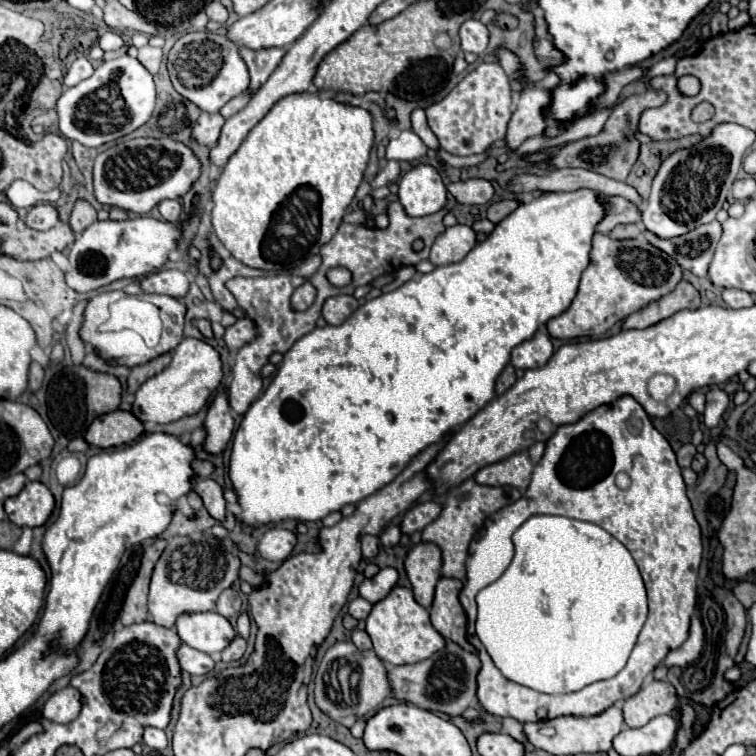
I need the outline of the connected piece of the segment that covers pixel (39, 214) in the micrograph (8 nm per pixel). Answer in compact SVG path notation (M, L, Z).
M43 203L43 205L35 205L29 209L25 223L31 225L31 229L45 231L45 229L51 229L59 223L59 215L57 215L57 209L53 205Z

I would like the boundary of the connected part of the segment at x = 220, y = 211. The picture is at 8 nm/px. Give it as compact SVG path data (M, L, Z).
M305 91L305 93L291 93L285 95L283 99L279 99L271 111L249 131L249 135L243 139L241 147L231 155L231 159L227 161L215 191L213 191L213 211L211 211L211 219L213 219L213 229L219 237L219 241L225 245L227 251L231 251L231 255L239 261L243 261L249 267L257 267L257 269L271 269L277 265L299 265L301 261L305 261L311 255L317 255L319 249L337 233L341 219L349 207L349 203L355 197L355 191L359 187L359 183L363 181L363 173L369 161L369 153L371 153L371 145L373 145L373 125L371 125L373 115L363 109L363 107L353 107L347 103L339 103L335 99L325 99L321 97L317 91Z

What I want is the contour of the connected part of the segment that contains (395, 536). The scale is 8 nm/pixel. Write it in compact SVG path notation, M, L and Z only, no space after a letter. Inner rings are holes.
M389 525L389 527L381 533L381 543L383 543L385 547L393 547L393 545L399 543L399 537L401 537L399 527L397 527L397 525Z

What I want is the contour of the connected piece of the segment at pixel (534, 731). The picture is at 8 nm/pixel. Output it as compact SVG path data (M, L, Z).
M611 705L593 717L573 717L563 715L555 719L545 719L537 723L523 723L523 733L529 743L551 755L577 755L577 753L597 753L609 751L613 737L623 729L623 713L619 705Z

